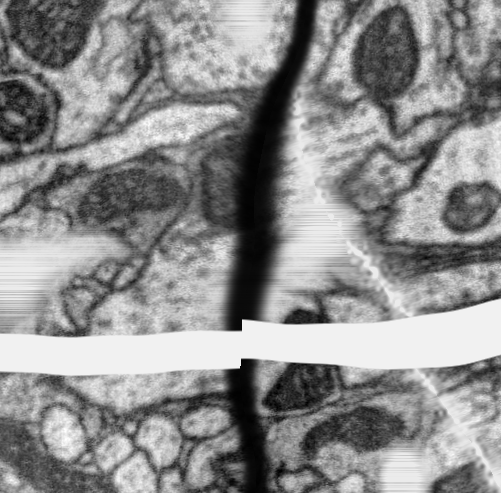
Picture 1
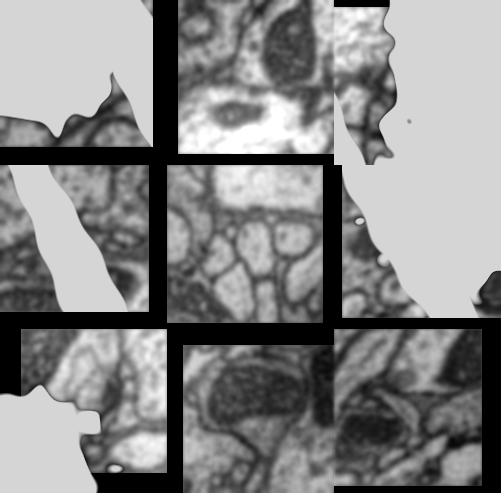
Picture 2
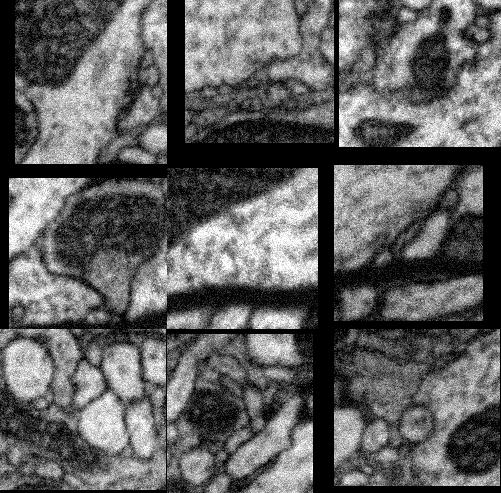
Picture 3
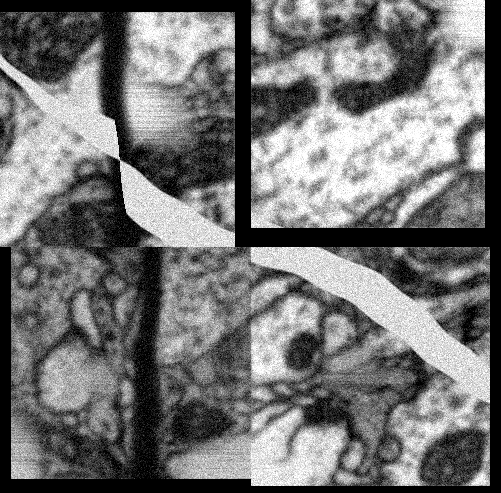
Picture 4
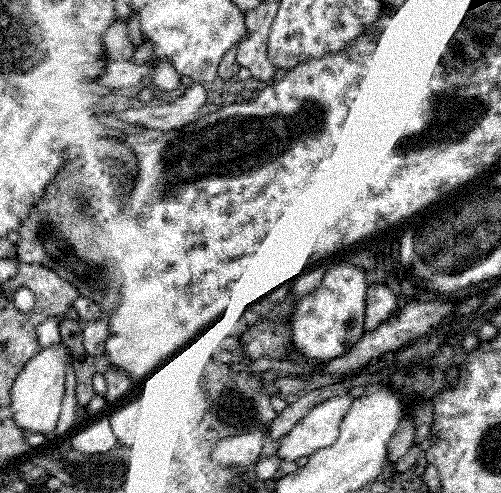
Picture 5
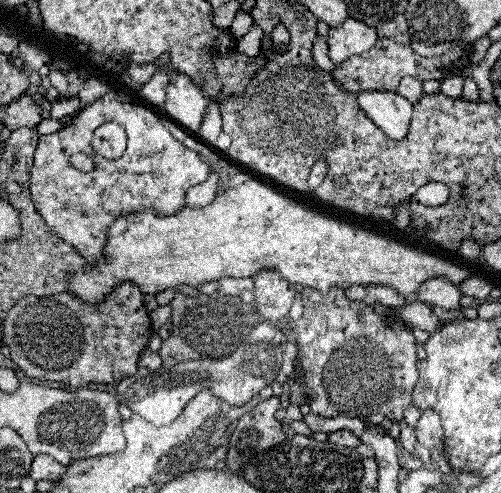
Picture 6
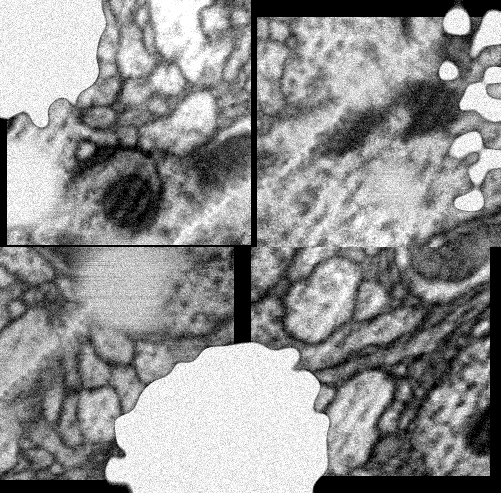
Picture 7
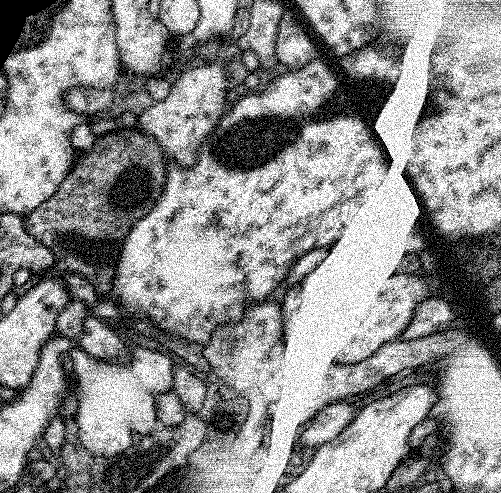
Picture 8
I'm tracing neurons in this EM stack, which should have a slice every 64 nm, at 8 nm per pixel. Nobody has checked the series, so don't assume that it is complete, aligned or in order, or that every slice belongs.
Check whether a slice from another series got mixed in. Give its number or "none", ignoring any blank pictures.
6

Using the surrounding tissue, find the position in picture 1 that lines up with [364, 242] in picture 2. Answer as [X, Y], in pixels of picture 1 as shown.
[361, 424]

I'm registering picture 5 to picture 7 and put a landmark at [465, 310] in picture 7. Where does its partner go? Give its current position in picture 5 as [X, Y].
[467, 310]

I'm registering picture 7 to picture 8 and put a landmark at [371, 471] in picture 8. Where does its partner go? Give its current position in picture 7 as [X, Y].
[353, 448]

